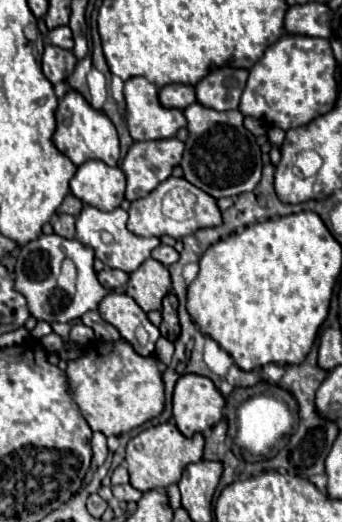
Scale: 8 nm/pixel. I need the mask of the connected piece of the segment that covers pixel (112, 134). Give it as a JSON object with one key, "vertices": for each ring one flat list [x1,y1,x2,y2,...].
{"vertices":[[71,90,65,94,65,98,59,102,57,116,59,116,59,122,69,120,69,124,57,126,53,142,55,142,57,150,63,152,75,166,81,166,85,160,101,160,107,166,117,166,119,138,117,138,115,126,111,124,111,120,103,112,93,110,79,92]]}

